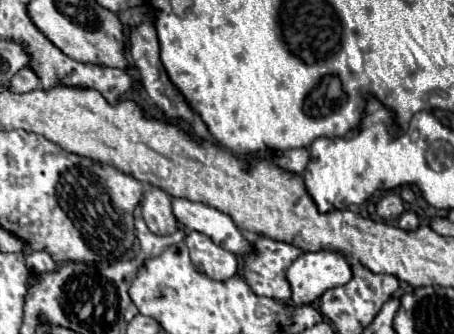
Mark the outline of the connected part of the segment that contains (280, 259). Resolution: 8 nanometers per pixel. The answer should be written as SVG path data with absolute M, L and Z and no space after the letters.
M258 237L252 243L252 253L244 261L244 279L254 293L288 301L292 291L286 281L286 269L302 253L298 247Z

